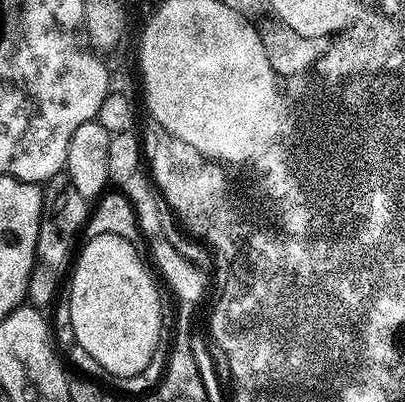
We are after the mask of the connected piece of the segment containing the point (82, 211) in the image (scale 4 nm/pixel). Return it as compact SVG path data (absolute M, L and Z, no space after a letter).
M66 171L58 172L52 180L46 181L43 188L41 222L37 230L35 265L33 274L29 278L29 290L27 291L27 300L32 305L44 306L43 304L47 303L50 305L60 295L60 293L58 294L59 287L62 284L64 287L73 268L73 257L77 252L75 239L80 239L81 233L87 225L88 217L89 201L67 177Z

